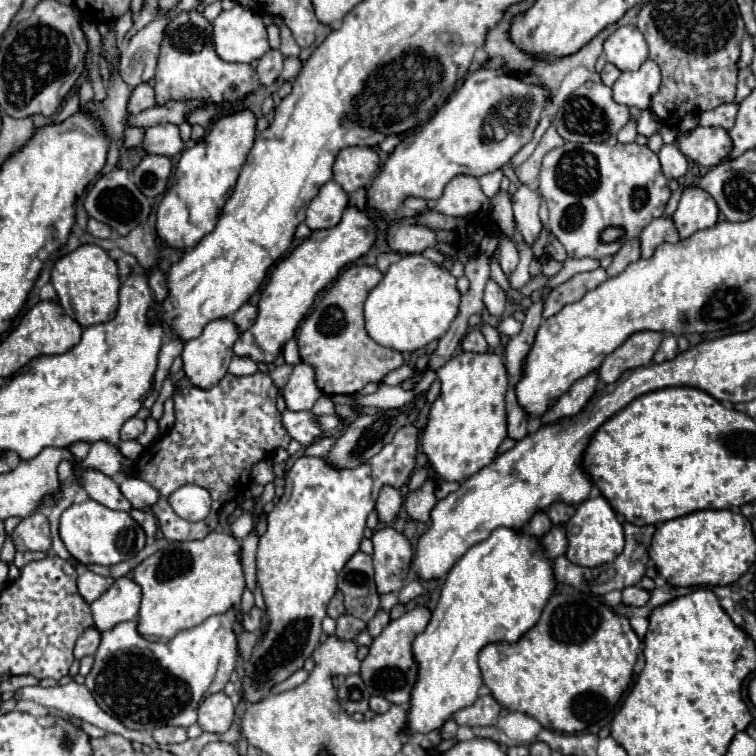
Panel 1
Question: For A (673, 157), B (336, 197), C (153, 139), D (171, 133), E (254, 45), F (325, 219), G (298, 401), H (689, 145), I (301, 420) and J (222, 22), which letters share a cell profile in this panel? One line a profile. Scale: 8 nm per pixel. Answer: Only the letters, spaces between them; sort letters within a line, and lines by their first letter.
A
B F
C D
E J
G
H
I

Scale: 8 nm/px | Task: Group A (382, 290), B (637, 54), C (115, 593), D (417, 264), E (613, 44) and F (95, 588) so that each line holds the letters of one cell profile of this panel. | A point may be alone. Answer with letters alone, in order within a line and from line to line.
A D
B E
C
F

